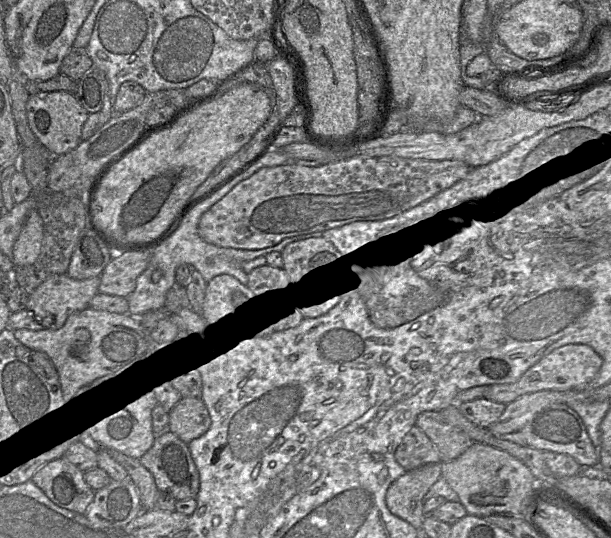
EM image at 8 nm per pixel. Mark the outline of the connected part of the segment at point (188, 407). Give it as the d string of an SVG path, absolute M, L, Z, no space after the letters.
M182 396L169 411L167 429L186 444L203 435L211 425L205 403L197 396Z

